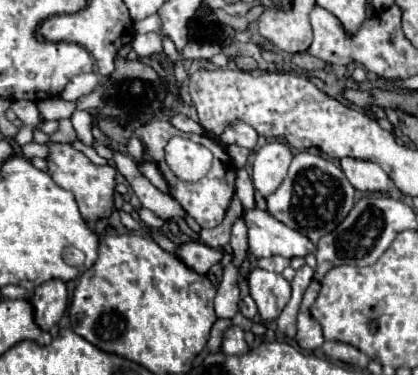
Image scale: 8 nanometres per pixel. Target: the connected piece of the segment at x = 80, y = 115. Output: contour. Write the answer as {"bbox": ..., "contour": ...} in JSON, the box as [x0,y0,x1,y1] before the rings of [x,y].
{"bbox":[72,110,96,146],"contour":[[[76,110],[72,114],[72,124],[78,132],[78,140],[84,142],[86,146],[94,146],[94,142],[96,142],[96,138],[92,136],[92,120],[94,118],[88,110]]]}

